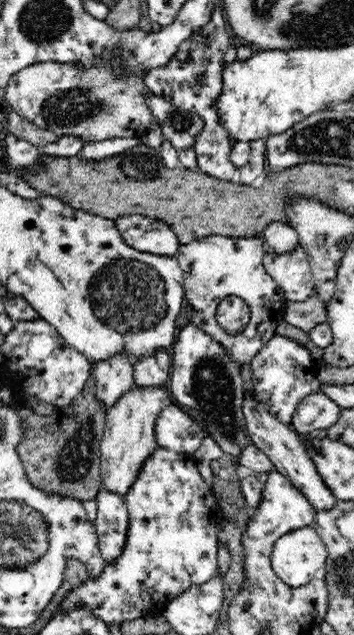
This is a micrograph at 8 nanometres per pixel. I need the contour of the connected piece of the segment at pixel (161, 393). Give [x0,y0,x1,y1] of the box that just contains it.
[101,384,172,496]

